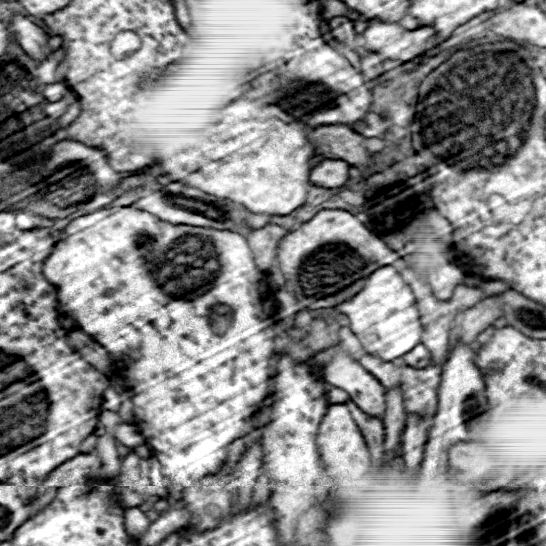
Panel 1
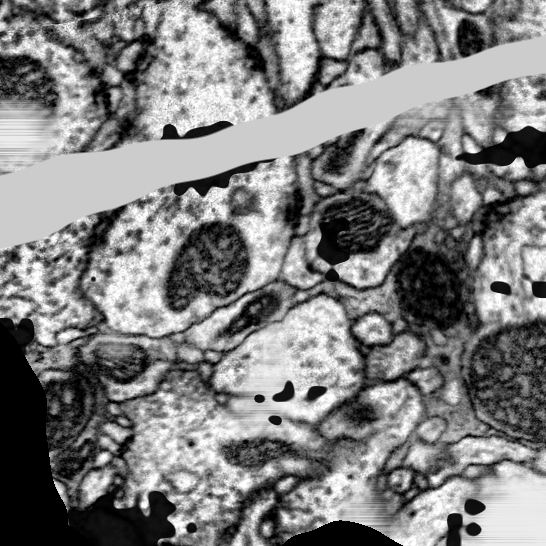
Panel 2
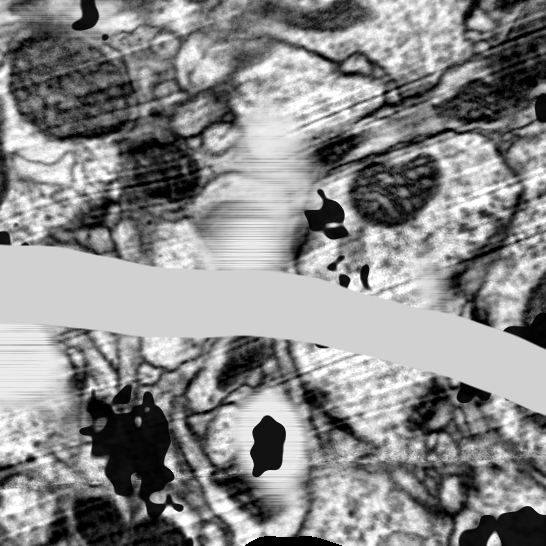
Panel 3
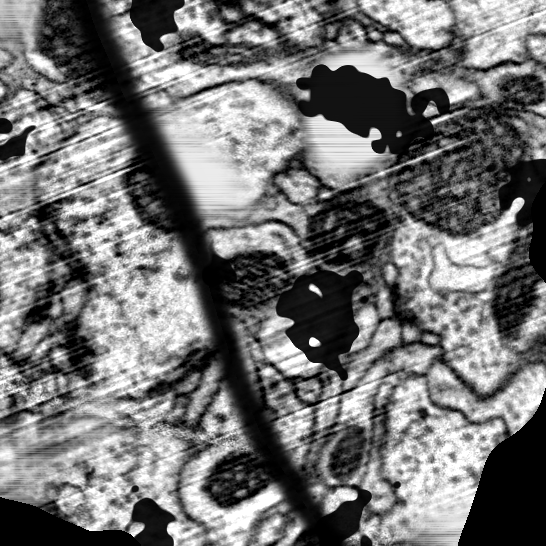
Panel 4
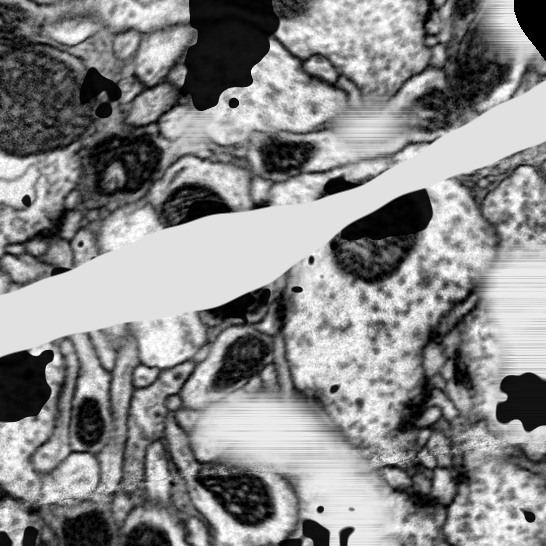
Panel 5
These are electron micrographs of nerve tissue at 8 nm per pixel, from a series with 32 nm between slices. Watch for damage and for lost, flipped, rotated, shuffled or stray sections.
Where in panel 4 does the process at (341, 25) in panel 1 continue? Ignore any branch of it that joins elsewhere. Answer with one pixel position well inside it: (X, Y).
(350, 35)

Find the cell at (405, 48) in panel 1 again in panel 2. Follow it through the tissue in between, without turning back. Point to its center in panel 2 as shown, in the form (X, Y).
(486, 449)

